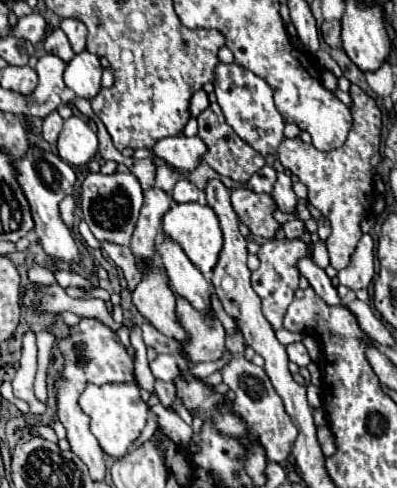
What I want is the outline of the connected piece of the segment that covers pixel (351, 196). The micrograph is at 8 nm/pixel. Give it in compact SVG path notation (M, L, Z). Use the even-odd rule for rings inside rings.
M356 84L350 86L348 94L352 98L350 112L354 122L344 146L330 152L320 152L312 144L302 142L300 136L296 136L284 138L284 142L278 148L280 164L294 176L298 176L302 184L306 184L308 202L330 222L332 232L326 238L326 248L330 254L330 266L334 266L336 270L348 266L350 254L354 252L362 236L360 222L372 212L372 204L376 198L374 174L380 162L380 108Z

